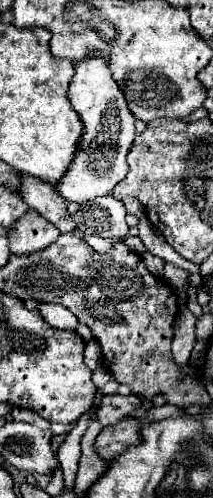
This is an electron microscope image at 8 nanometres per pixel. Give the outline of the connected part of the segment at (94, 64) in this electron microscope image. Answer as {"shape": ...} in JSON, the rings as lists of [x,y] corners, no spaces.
{"shape":[[[89,58],[77,64],[67,96],[73,110],[77,110],[83,122],[83,134],[75,158],[69,164],[67,172],[57,180],[55,190],[67,202],[85,204],[97,196],[109,196],[113,188],[129,172],[127,154],[135,138],[135,118],[117,82],[113,82],[113,76],[109,74],[109,66],[105,66],[105,62],[101,62],[99,58]]]}

